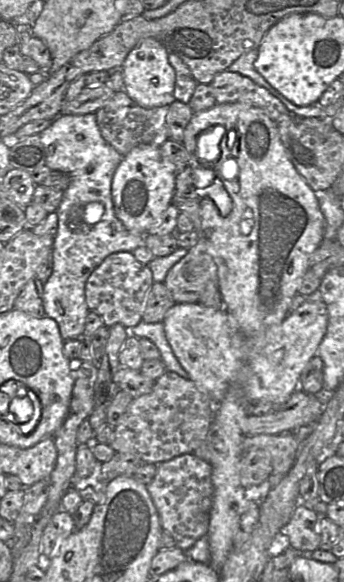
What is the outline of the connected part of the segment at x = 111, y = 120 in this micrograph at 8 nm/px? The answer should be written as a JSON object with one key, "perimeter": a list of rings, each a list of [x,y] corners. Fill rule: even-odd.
{"perimeter":[[[122,90],[115,92],[95,114],[103,138],[122,156],[125,156],[138,145],[162,146],[169,138],[167,126],[168,109],[169,105],[144,108],[138,105],[125,90]]]}

